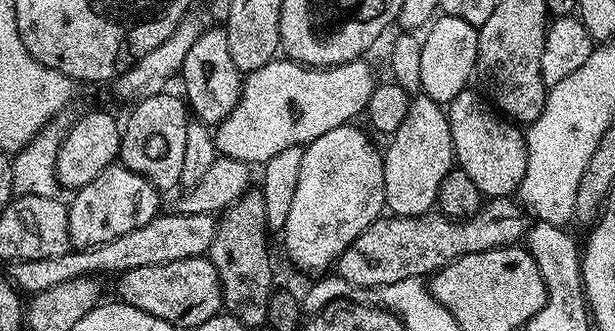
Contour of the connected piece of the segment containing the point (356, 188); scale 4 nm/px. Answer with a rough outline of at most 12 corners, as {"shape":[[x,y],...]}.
{"shape":[[352,124],[307,145],[282,233],[312,274],[385,211],[384,153]]}

